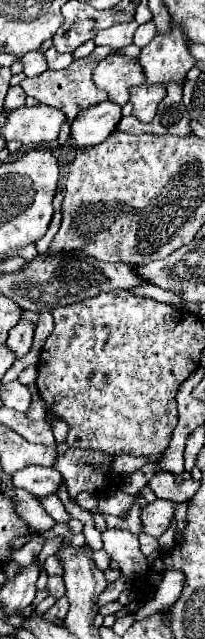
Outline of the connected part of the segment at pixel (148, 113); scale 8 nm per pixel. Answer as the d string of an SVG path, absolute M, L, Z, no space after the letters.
M156 84L152 88L148 88L148 86L132 86L130 88L132 114L140 122L150 122L156 116L156 106L164 96L166 96L166 88L160 86L160 84Z

